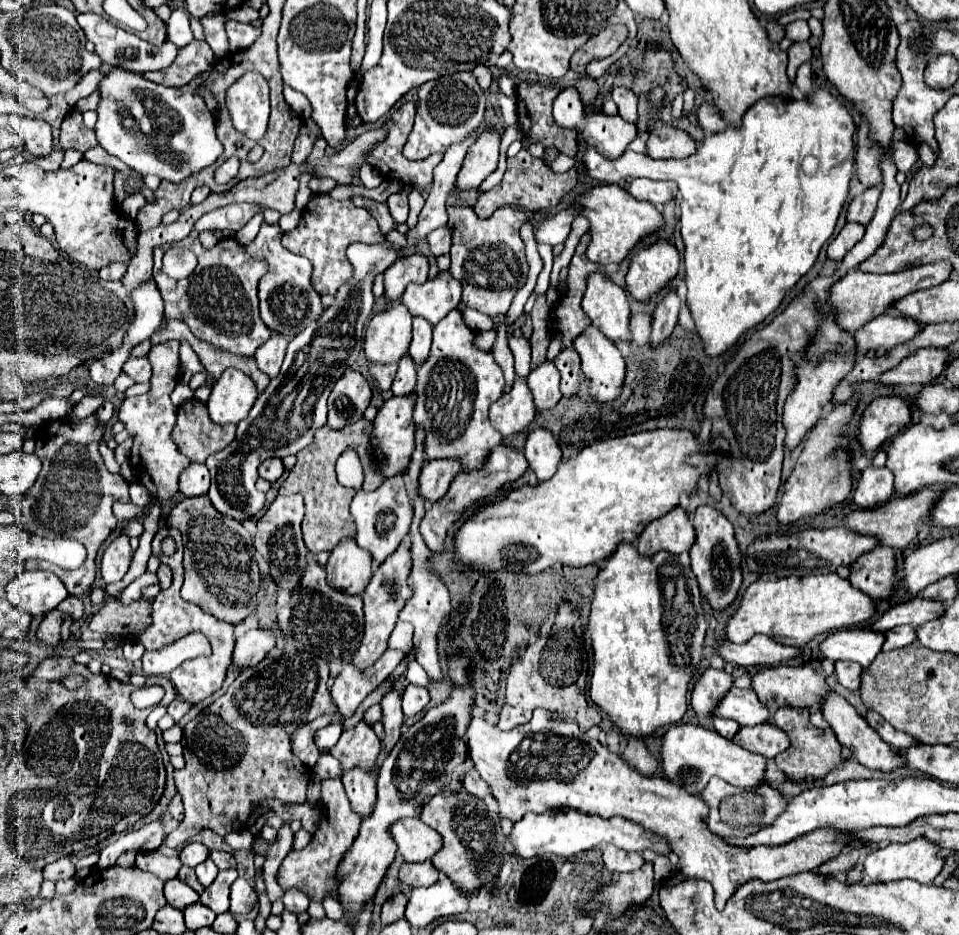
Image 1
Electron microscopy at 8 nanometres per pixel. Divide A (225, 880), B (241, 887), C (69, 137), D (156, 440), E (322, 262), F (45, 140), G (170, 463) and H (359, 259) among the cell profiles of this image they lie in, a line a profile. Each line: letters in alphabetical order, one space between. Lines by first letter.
A
B
C
D G
E
F
H

